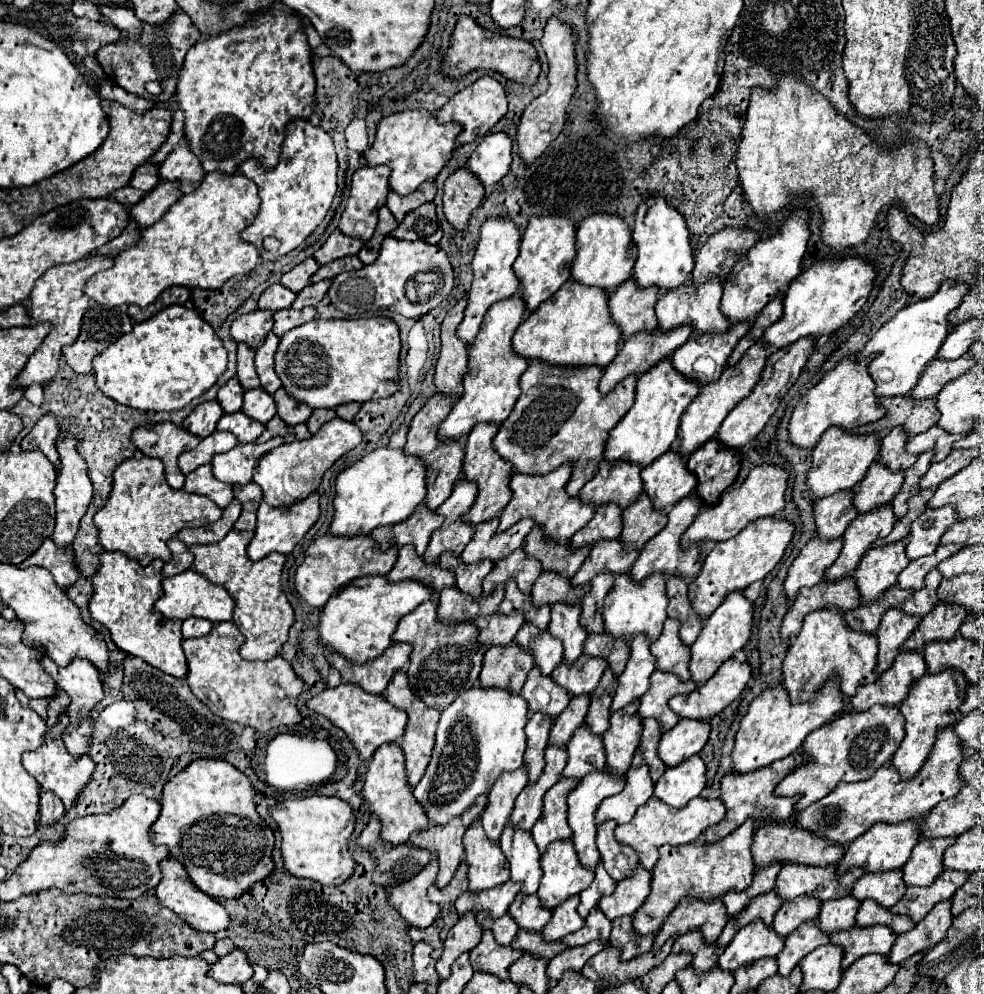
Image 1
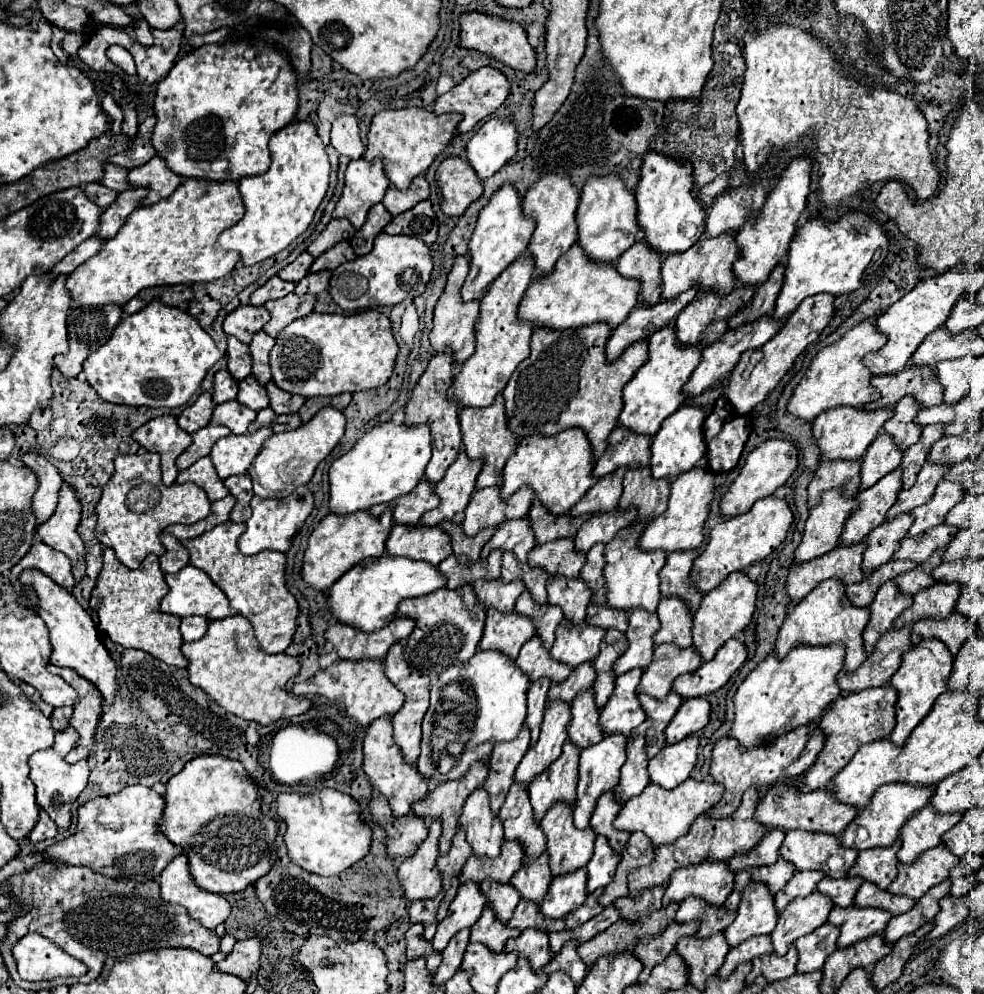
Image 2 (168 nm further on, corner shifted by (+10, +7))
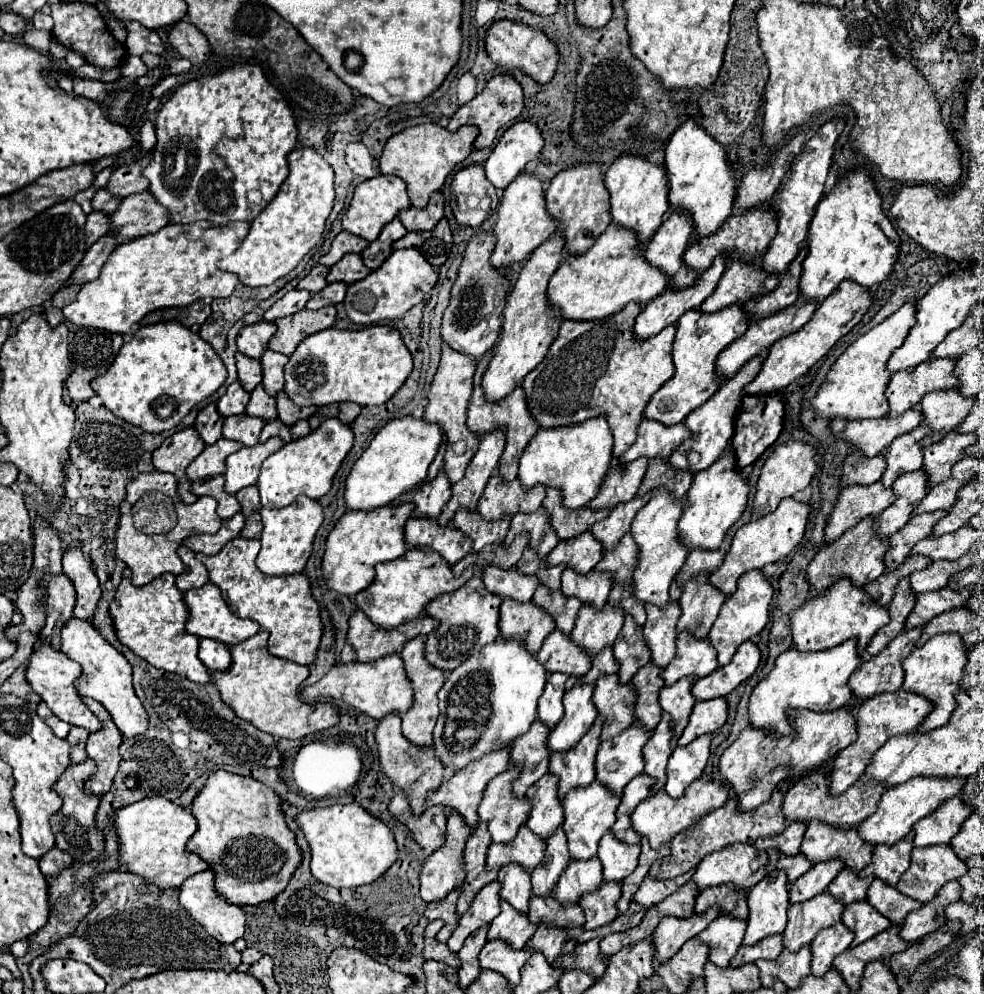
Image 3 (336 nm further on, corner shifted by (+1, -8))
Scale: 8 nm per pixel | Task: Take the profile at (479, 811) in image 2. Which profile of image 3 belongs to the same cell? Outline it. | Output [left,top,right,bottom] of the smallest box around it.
[479,766,529,842]

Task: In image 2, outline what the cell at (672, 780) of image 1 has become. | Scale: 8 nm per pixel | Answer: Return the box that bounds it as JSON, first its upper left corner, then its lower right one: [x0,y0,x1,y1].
[650,735,698,789]

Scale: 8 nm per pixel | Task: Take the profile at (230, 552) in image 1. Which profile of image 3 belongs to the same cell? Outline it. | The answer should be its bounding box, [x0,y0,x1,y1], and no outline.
[199,538,323,664]

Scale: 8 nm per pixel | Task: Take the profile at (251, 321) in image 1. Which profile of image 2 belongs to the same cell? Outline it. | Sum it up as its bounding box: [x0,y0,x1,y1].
[224,305,270,343]

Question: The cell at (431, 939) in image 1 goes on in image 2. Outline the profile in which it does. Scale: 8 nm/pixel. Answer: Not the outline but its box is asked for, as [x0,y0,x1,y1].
[410,893,444,941]

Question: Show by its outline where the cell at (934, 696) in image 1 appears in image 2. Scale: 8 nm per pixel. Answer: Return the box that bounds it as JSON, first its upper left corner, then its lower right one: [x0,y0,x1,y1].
[890,639,954,747]

